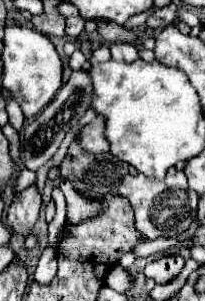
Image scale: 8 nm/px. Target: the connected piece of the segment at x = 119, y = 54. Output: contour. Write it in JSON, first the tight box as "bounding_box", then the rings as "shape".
{"bounding_box":[110,44,139,63],"shape":[[[112,44],[110,46],[112,59],[132,63],[139,58],[136,47],[132,44]]]}

